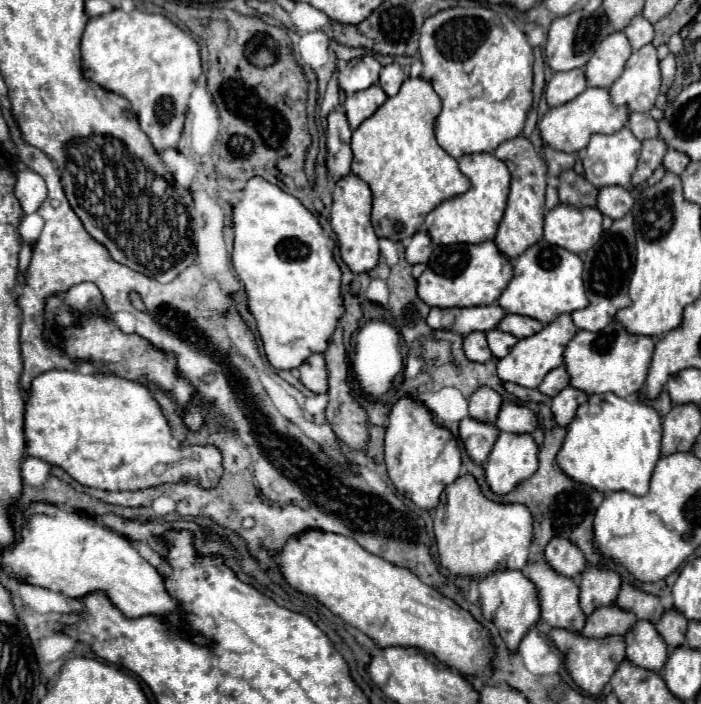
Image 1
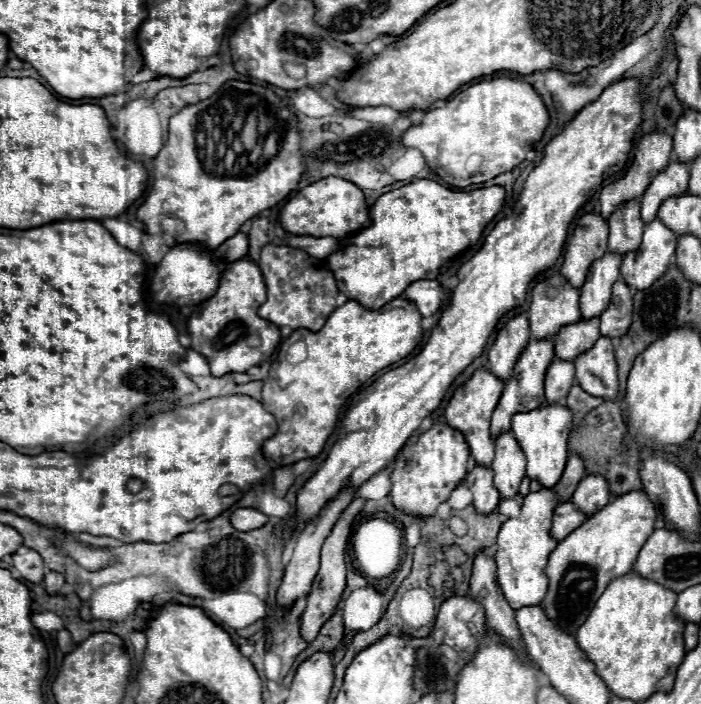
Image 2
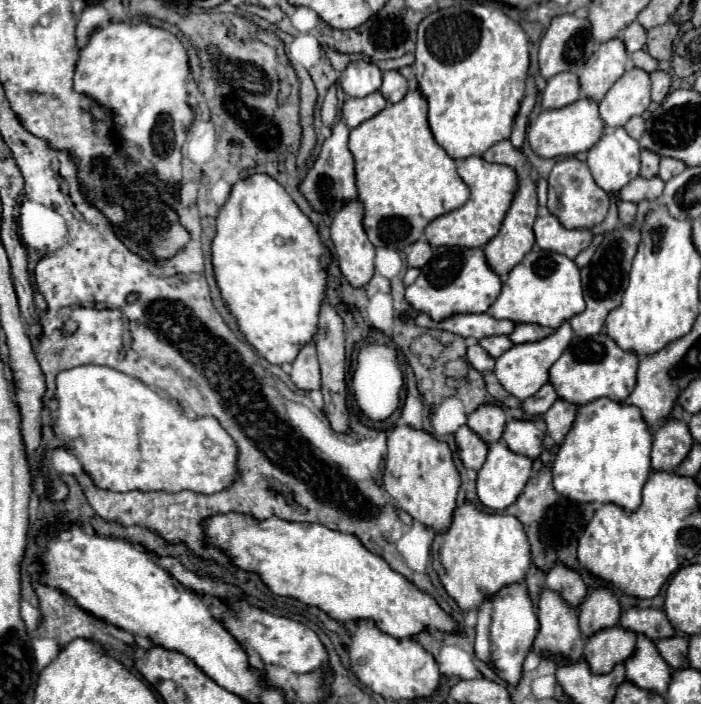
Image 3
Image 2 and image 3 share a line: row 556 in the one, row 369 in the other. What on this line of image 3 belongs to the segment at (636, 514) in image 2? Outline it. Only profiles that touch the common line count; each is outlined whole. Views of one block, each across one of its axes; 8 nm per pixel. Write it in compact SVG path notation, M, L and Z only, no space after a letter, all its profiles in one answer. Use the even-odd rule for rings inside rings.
M600 332L590 338L574 336L558 362L552 364L548 382L554 386L558 398L574 406L584 406L604 396L614 402L622 402L628 398L636 384L636 364L638 356L628 356L628 352L616 348L616 344L608 340L606 332Z

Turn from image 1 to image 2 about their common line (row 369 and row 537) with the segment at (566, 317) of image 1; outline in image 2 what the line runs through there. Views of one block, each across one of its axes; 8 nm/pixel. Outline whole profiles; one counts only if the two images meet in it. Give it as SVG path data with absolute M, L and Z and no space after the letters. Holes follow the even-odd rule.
M540 488L524 496L522 512L518 518L512 518L502 524L498 532L498 552L494 554L498 566L498 584L504 592L506 602L518 610L524 606L536 606L542 602L544 592L548 590L548 576L544 576L544 564L548 564L548 552L556 548L558 540L552 538L552 516L560 504L554 488Z

